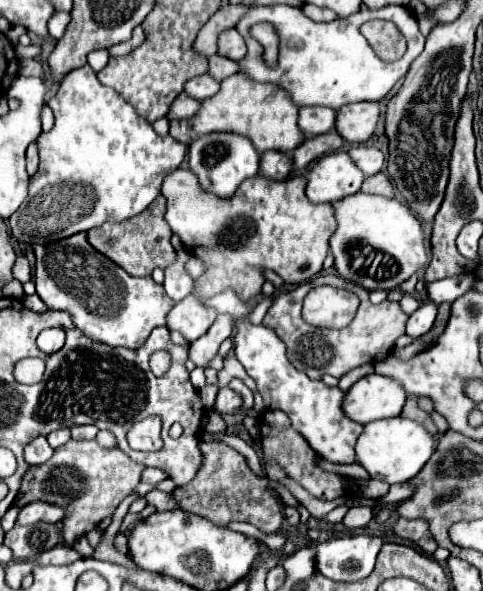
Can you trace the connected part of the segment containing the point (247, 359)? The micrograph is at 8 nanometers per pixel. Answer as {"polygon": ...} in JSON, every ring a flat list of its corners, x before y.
{"polygon":[[225,290,205,300,207,308,215,308,217,314,229,314,235,324,235,356,247,370,247,374,255,380,259,394,263,396,265,408,283,410,291,426,309,442,309,446,325,460,337,464,353,464,355,462,355,442,363,432,363,426,349,420,343,410,343,392,335,386,329,388,321,380,311,380,307,374,295,370,295,366,287,360,283,340,269,330,265,324,253,324,249,320,253,312,253,302,245,302,235,294,235,290]]}

